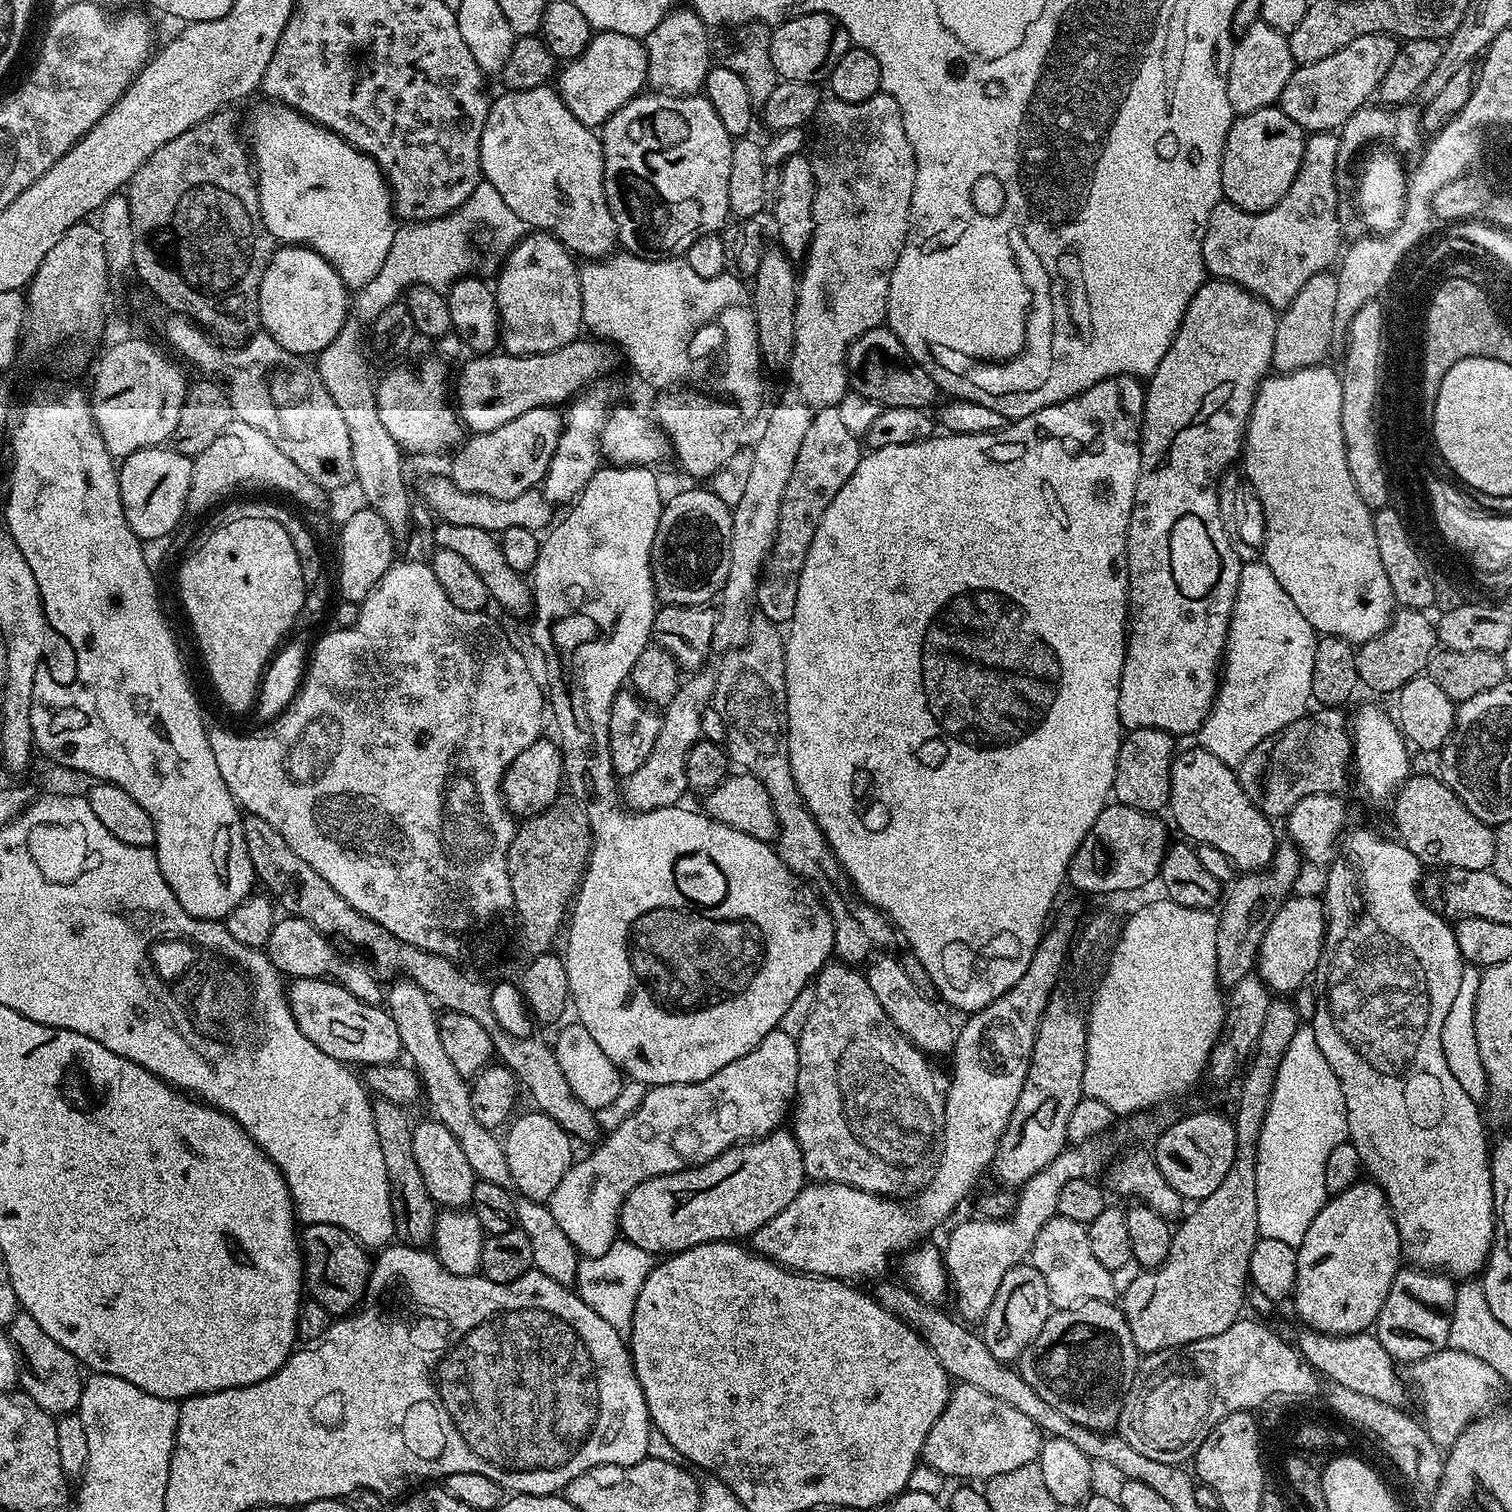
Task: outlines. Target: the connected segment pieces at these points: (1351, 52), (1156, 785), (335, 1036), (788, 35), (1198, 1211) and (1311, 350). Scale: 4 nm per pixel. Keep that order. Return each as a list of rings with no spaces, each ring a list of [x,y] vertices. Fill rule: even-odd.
[[[1371,32],[1354,38],[1342,50],[1322,58],[1322,62],[1301,64],[1295,69],[1282,90],[1278,107],[1283,110],[1305,133],[1336,132],[1359,108],[1369,103],[1371,96],[1377,95],[1386,70],[1394,62],[1398,51],[1397,37],[1386,32]]]
[[[1133,728],[1123,733],[1111,790],[1115,803],[1125,804],[1139,812],[1153,814],[1167,809],[1170,794],[1170,766],[1174,755],[1172,743],[1174,743],[1172,733],[1157,728]]]
[[[298,977],[287,985],[286,997],[298,1030],[302,1030],[322,1054],[353,1065],[379,1066],[395,1065],[399,1061],[396,1059],[402,1056],[398,1026],[392,1021],[392,1015],[383,1007],[360,1001],[341,983],[331,978]]]
[[[824,12],[789,16],[772,28],[770,58],[780,80],[793,80],[819,85],[831,76],[834,66],[842,62],[842,54],[850,47],[847,30]]]
[[[1236,1142],[1236,1160],[1222,1184],[1209,1198],[1199,1201],[1193,1207],[1195,1210],[1190,1210],[1179,1221],[1180,1225],[1175,1225],[1166,1262],[1154,1269],[1141,1271],[1130,1288],[1123,1292],[1124,1317],[1141,1353],[1160,1354],[1164,1352],[1163,1348],[1183,1349],[1185,1345],[1198,1342],[1199,1339],[1210,1338],[1229,1330],[1233,1323],[1241,1319],[1244,1295],[1250,1292],[1250,1254],[1260,1236],[1257,1218],[1256,1158],[1257,1142]]]
[[[1331,271],[1319,272],[1302,288],[1287,308],[1279,313],[1274,334],[1273,365],[1281,373],[1323,365],[1336,336],[1334,308],[1338,303],[1338,282]]]

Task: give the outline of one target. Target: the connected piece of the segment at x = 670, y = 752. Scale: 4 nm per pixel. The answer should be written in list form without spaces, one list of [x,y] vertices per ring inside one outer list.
[[[696,674],[692,681],[685,683],[676,697],[663,709],[660,721],[660,733],[654,742],[654,750],[650,750],[650,758],[634,770],[634,774],[623,777],[622,800],[631,811],[649,812],[659,808],[670,808],[681,803],[684,791],[689,791],[690,775],[687,768],[689,750],[701,739],[700,718],[701,706],[712,699],[714,680],[711,675]]]

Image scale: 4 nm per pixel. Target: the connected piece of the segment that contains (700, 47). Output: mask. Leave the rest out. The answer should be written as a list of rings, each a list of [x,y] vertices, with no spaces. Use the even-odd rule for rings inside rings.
[[[691,7],[678,8],[665,14],[660,20],[660,25],[649,36],[643,37],[644,47],[648,50],[646,84],[649,89],[657,92],[671,92],[673,96],[690,96],[703,89],[704,80],[708,77],[710,28]]]

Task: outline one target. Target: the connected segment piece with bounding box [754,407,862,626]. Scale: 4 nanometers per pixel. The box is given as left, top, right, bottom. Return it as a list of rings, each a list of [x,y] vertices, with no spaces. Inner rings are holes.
[[[836,407],[818,410],[814,422],[810,422],[810,430],[806,430],[806,438],[802,438],[790,482],[786,482],[786,494],[782,494],[782,506],[778,510],[776,541],[756,587],[755,607],[759,615],[765,616],[771,624],[784,626],[792,619],[794,602],[798,600],[798,578],[816,524],[826,506],[830,506],[834,494],[838,494],[850,474],[854,474],[854,466],[858,466],[861,455],[861,441],[846,430]]]

